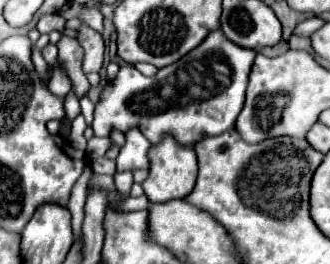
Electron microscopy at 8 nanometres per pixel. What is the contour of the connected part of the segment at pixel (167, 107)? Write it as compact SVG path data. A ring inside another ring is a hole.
M215 31L211 33L211 37L207 37L207 41L203 41L203 45L199 45L199 49L193 49L175 65L159 69L153 77L141 75L133 65L121 65L117 77L113 81L107 81L101 89L91 127L97 137L107 137L111 135L111 131L127 133L131 127L137 127L153 145L169 133L179 145L191 145L203 137L217 137L235 127L235 121L243 109L247 77L255 55L255 51L227 41L227 37L223 37L223 31Z

